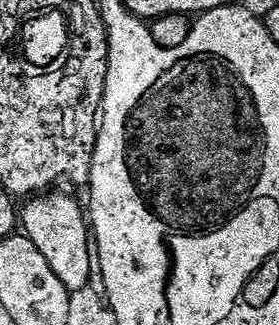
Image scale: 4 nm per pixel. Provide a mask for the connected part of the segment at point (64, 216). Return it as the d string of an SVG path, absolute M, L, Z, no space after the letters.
M47 191L35 195L21 209L22 232L45 255L49 267L53 267L53 275L65 283L68 291L83 289L93 277L93 237L89 232L89 221L85 209L78 205L67 193Z

